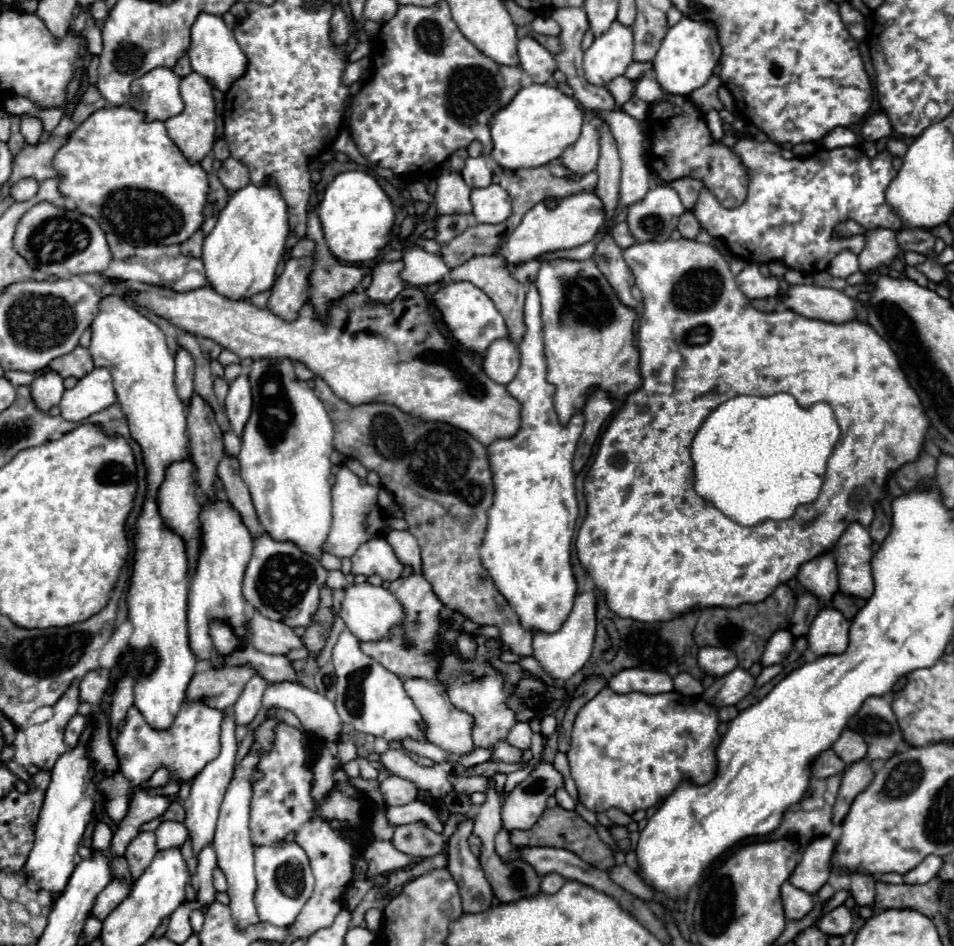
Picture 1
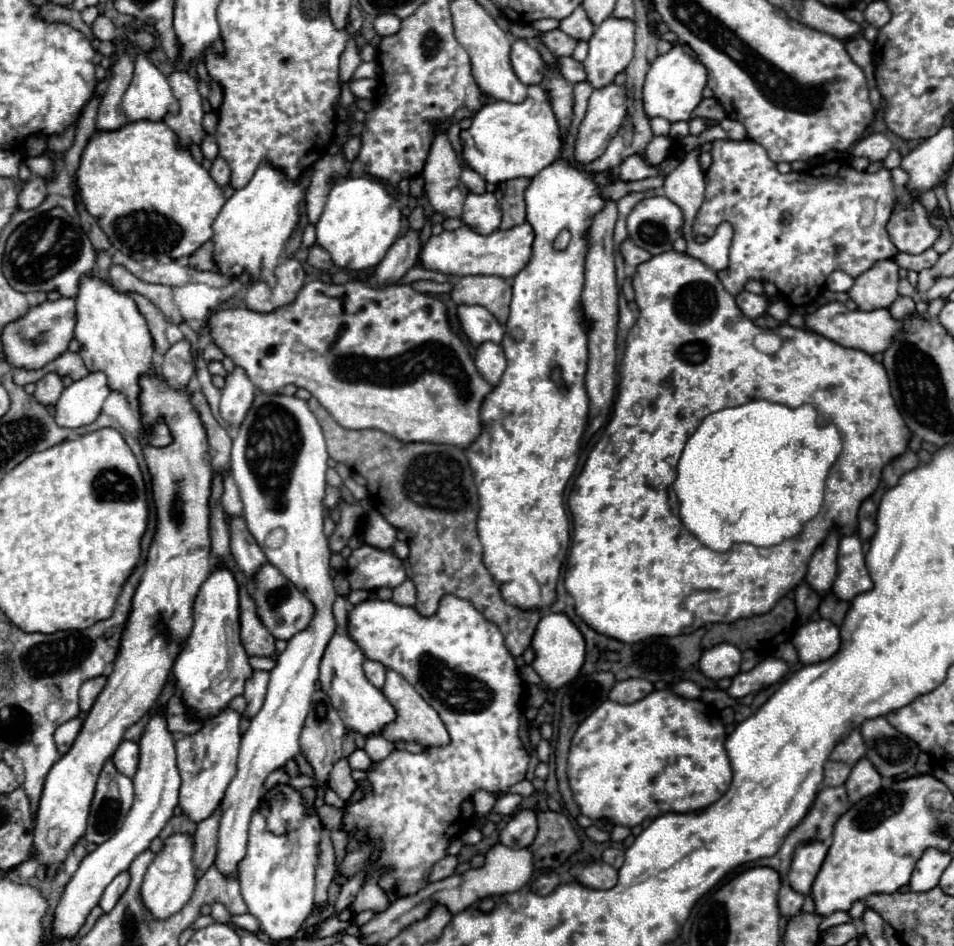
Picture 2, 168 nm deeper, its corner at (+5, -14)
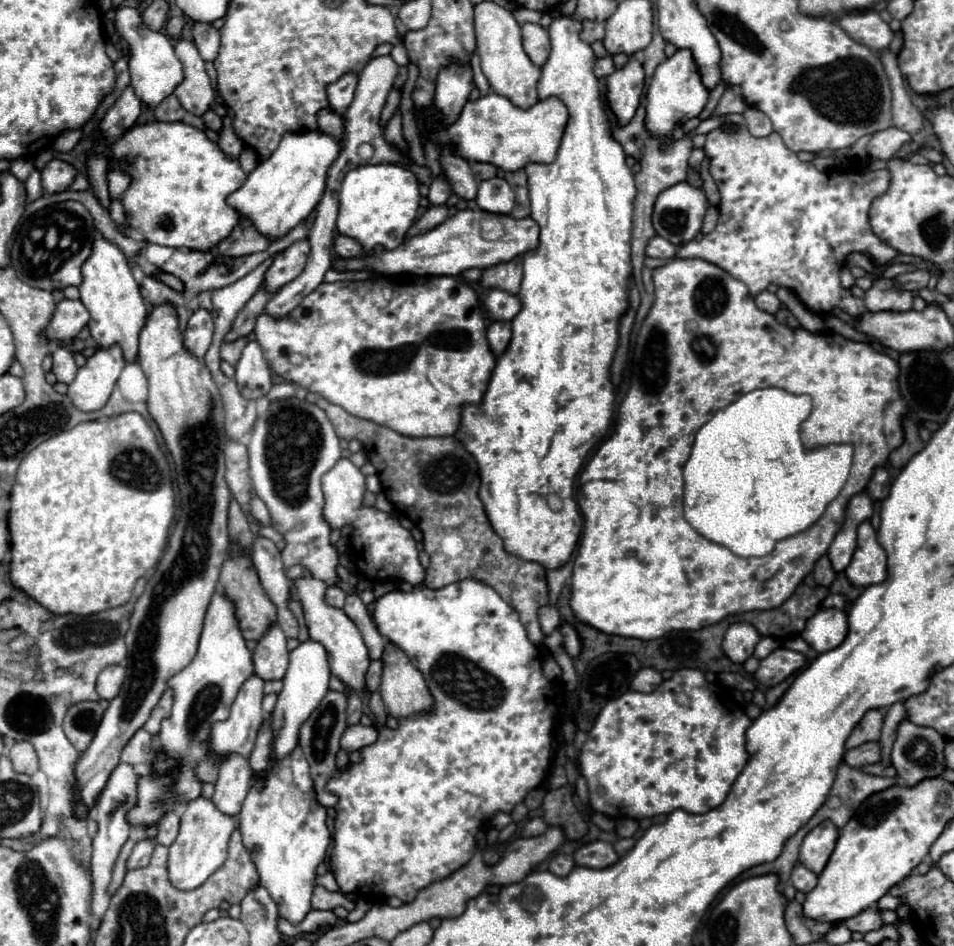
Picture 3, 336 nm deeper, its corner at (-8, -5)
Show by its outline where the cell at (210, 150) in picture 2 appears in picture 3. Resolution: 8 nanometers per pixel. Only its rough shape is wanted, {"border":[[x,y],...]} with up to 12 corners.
{"border":[[217,113],[203,115],[207,129],[221,133],[223,121]]}

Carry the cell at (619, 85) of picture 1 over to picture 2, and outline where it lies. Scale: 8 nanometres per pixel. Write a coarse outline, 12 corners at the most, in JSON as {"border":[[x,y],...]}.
{"border":[[624,86],[594,90],[578,128],[576,160],[596,160],[626,116]]}

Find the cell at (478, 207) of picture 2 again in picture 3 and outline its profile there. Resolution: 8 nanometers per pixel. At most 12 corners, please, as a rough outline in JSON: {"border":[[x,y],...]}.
{"border":[[505,179],[481,181],[475,201],[507,215],[515,195]]}

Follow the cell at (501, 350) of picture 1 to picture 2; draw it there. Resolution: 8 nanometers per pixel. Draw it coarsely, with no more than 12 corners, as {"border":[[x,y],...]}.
{"border":[[480,344],[476,368],[496,386],[506,368],[502,346]]}

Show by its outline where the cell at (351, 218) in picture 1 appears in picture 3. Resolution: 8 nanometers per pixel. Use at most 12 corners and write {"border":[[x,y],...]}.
{"border":[[399,165],[351,169],[337,231],[363,253],[403,243],[419,183]]}

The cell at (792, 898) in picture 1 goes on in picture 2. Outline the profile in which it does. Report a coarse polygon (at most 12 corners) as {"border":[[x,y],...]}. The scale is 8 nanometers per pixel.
{"border":[[782,884],[778,906],[782,916],[796,916],[804,896]]}

